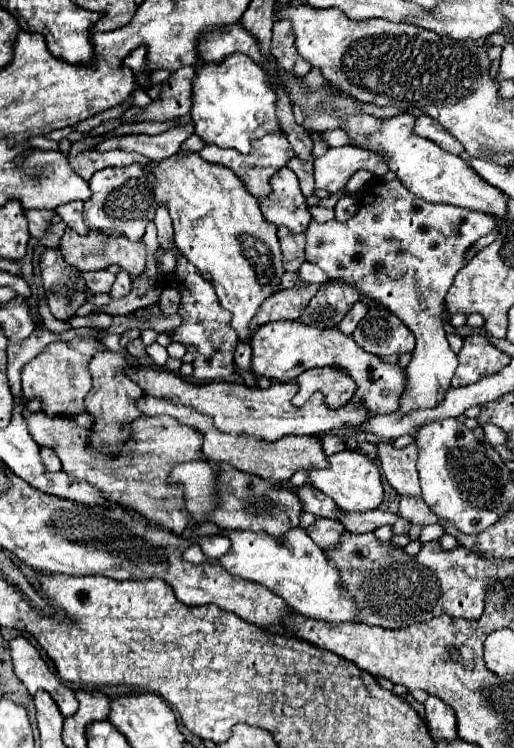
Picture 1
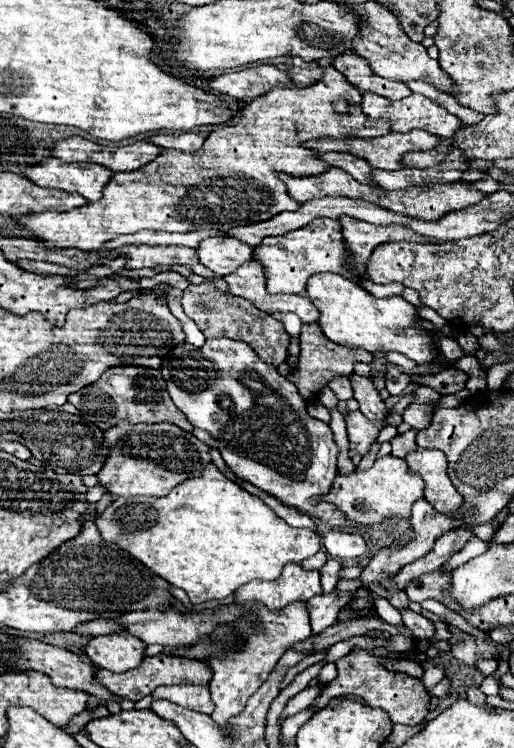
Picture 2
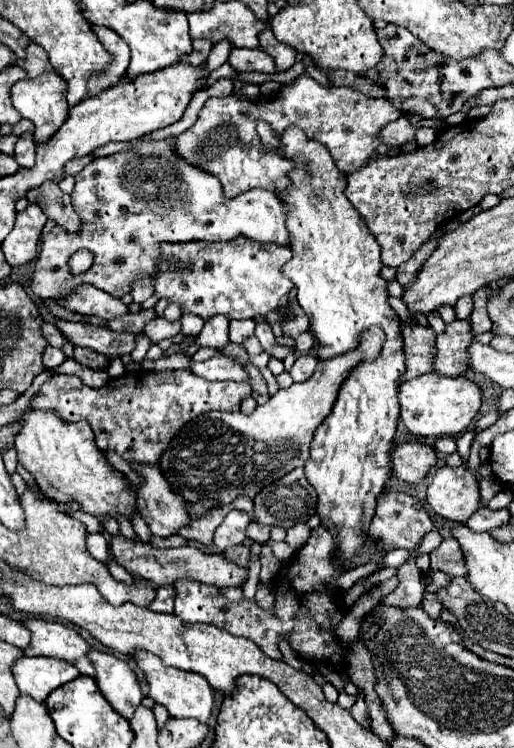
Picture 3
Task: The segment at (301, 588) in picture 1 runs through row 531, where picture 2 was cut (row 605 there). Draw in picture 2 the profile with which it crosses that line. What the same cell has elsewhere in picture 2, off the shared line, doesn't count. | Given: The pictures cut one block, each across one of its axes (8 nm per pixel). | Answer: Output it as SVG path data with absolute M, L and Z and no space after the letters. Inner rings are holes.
M304 602L288 604L280 612L270 612L268 608L258 608L254 614L256 614L256 626L252 628L252 636L248 638L248 644L236 648L234 652L228 652L222 658L218 658L218 656L210 658L210 666L212 666L214 675L208 686L211 699L216 704L216 710L210 716L220 726L222 732L228 728L230 720L244 710L246 700L266 682L268 674L272 672L272 668L280 660L280 656L294 642L302 642L310 636L310 616L308 616Z

